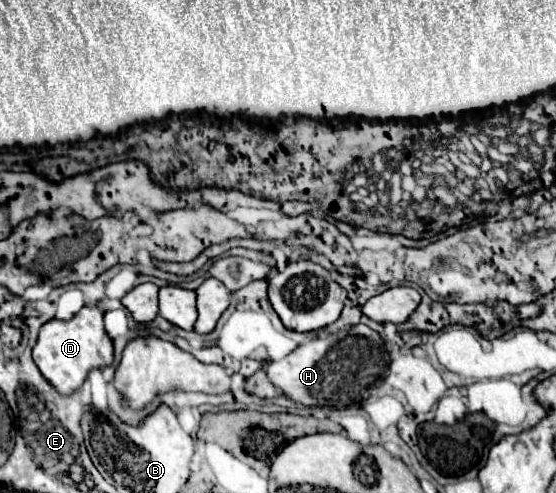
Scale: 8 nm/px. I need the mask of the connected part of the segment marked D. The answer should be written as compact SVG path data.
M82 307L70 321L52 319L42 325L34 349L32 359L38 365L44 379L60 393L72 395L88 377L92 369L102 369L112 365L114 351L112 341L104 329L104 317L98 307Z

